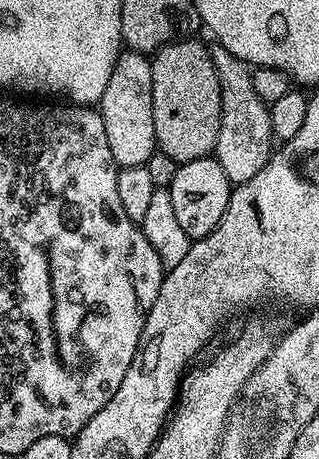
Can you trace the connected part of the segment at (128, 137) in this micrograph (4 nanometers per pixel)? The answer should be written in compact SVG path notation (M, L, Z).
M125 49L110 72L106 92L102 92L98 103L102 124L106 124L106 141L110 143L110 156L114 156L117 167L147 166L150 156L156 153L154 136L154 100L152 99L152 64L149 55L139 54L137 50Z

